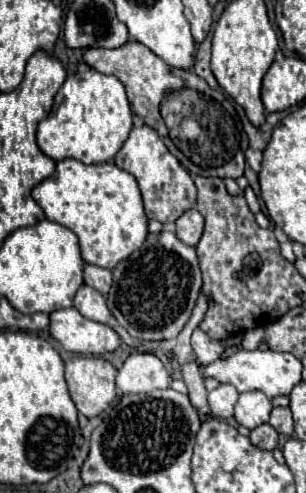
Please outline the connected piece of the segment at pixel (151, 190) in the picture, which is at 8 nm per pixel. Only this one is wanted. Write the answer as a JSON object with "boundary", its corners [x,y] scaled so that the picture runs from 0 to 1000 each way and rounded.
{"boundary":[[[477,252],[458,260],[438,260],[425,268],[418,284],[405,288],[405,296],[392,300],[392,308],[379,312],[373,333],[386,341],[425,349],[444,361],[451,381],[464,389],[471,426],[477,426],[484,446],[516,446],[529,454],[575,450],[601,430],[634,422],[634,414],[641,414],[634,365],[595,341],[595,333],[549,308],[549,300],[536,296],[536,288],[523,284],[523,276],[503,260],[490,260]]]}

